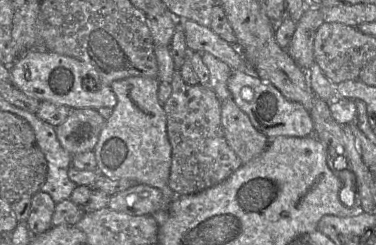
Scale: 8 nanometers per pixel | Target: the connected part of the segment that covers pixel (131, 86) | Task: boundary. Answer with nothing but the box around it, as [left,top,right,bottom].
[93,76,179,226]

